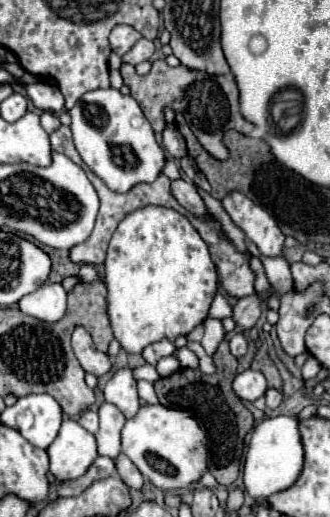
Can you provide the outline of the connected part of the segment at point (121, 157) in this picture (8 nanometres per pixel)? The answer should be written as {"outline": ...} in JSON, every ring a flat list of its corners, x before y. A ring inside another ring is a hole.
{"outline":[[115,88,85,92,69,110,73,124,73,142,83,162,113,190,129,192,137,184,151,184,165,168,165,150,143,116,139,104]]}

